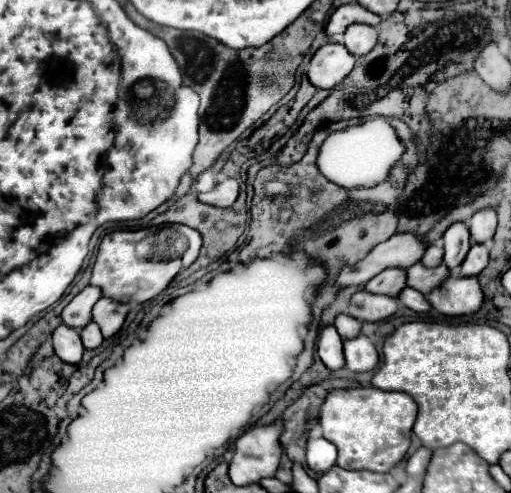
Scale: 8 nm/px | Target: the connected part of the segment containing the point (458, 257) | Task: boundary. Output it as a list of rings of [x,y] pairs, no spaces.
[[[454,223],[442,237],[444,241],[444,263],[448,269],[460,267],[470,251],[470,233],[466,223]]]

